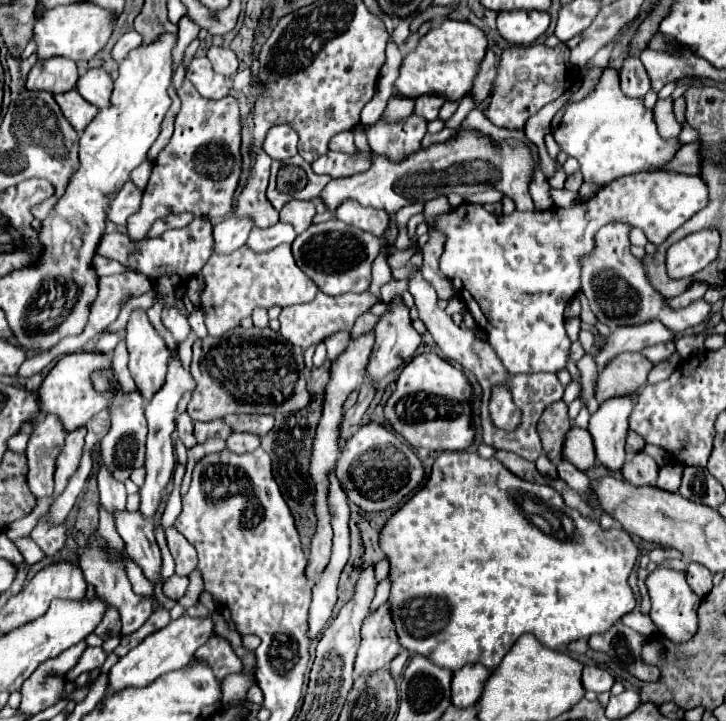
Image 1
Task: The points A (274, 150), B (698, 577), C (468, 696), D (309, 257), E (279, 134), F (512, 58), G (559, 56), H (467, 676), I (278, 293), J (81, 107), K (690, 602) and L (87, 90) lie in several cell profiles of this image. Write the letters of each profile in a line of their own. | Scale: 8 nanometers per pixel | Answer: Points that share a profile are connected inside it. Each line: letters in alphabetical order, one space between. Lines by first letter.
A E
B
C H
D
F G
I
J
K
L

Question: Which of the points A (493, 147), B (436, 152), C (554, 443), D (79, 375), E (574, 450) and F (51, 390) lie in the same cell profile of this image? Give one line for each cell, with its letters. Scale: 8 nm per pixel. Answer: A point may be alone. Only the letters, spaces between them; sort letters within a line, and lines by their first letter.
A B
C
D F
E

